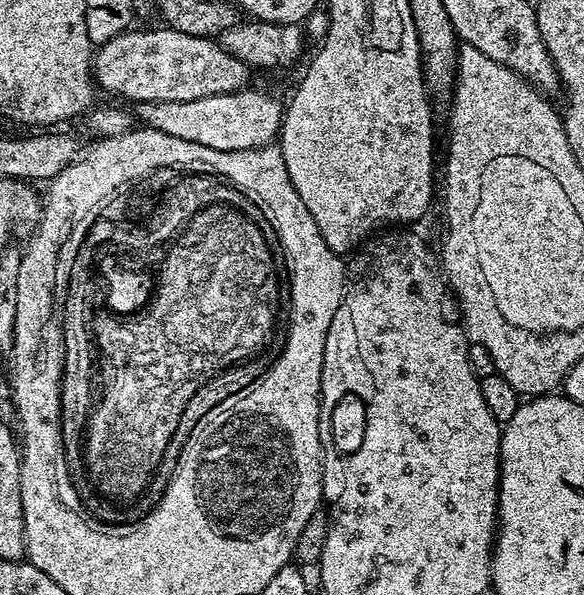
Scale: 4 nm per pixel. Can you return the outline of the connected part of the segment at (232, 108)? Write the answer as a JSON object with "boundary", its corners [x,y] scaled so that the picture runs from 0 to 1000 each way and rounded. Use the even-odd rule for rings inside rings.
{"boundary":[[[420,150],[392,160],[354,160],[339,170],[277,170],[236,173],[229,193],[245,212],[291,224],[291,230],[313,230],[353,244],[353,250],[406,254],[457,247],[478,229],[479,207],[486,200],[486,180],[459,153]]]}

